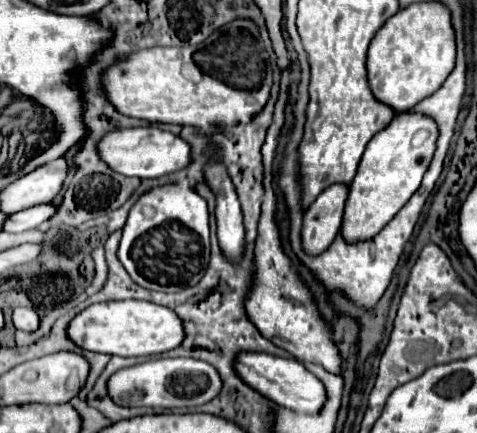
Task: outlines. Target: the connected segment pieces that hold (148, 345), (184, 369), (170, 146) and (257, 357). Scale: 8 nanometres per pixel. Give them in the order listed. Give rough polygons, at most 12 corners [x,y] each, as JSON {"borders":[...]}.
{"borders":[[[93,303],[65,333],[81,349],[157,355],[183,341],[171,309]],[[155,359],[115,371],[121,407],[195,407],[219,393],[205,361]],[[159,127],[113,129],[97,155],[115,173],[157,179],[189,165]],[[241,351],[233,369],[263,397],[317,413],[323,383],[295,359]]]}

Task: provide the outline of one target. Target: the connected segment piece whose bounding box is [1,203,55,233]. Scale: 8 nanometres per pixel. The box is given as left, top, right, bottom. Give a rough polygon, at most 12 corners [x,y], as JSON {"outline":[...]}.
{"outline":[[35,205],[9,215],[1,231],[23,233],[47,221],[55,207]]}

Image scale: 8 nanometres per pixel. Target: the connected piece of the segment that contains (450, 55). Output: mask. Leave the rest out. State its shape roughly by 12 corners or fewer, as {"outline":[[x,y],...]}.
{"outline":[[409,5],[369,45],[377,101],[407,111],[455,65],[451,15]]}

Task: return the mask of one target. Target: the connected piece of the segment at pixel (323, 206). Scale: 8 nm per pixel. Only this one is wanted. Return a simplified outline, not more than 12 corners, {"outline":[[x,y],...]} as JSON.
{"outline":[[333,185],[303,215],[303,253],[321,255],[341,227],[347,187]]}

